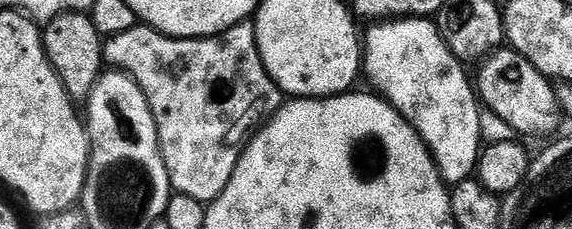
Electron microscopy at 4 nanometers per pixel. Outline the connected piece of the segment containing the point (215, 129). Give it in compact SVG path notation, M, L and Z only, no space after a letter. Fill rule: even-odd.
M250 22L239 23L235 27L230 27L222 37L208 37L206 39L172 39L171 36L163 35L153 27L137 25L125 33L117 33L116 35L110 36L110 38L104 42L103 57L112 68L122 71L124 75L131 76L135 84L141 89L141 93L145 93L147 104L153 113L155 124L157 125L161 157L165 161L165 169L169 173L172 192L184 195L185 197L196 198L197 201L204 205L214 203L216 197L225 189L225 185L229 185L229 177L233 177L233 169L237 165L241 154L240 144L237 145L235 142L243 135L243 122L245 122L250 115L255 119L259 119L258 121L266 120L272 112L282 107L285 102L283 92L276 87L274 81L266 71L265 65L262 63L257 41L255 40L255 28Z

